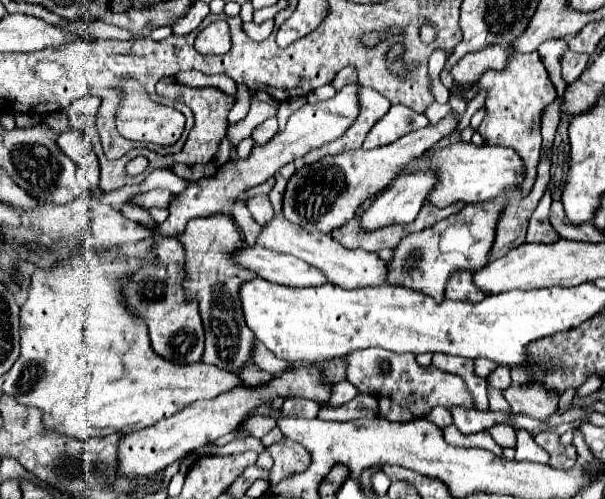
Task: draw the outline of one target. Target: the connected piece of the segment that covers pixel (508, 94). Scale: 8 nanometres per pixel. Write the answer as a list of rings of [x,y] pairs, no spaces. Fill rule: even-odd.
[[[538,53],[516,55],[516,59],[508,63],[508,71],[492,71],[492,75],[484,75],[484,83],[480,83],[480,89],[488,91],[486,117],[480,125],[484,143],[516,149],[522,155],[528,171],[536,171],[542,147],[540,113],[548,103],[556,99],[556,89],[548,79],[548,71],[542,65]]]

